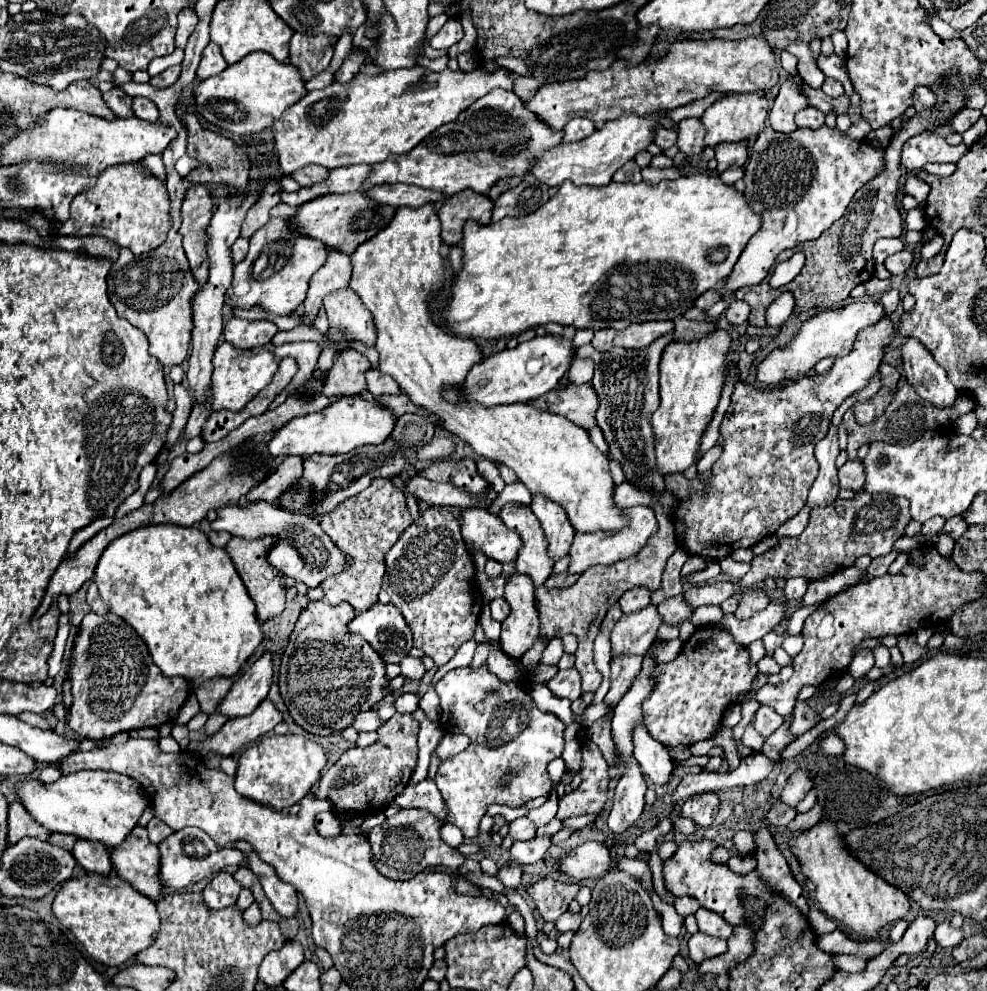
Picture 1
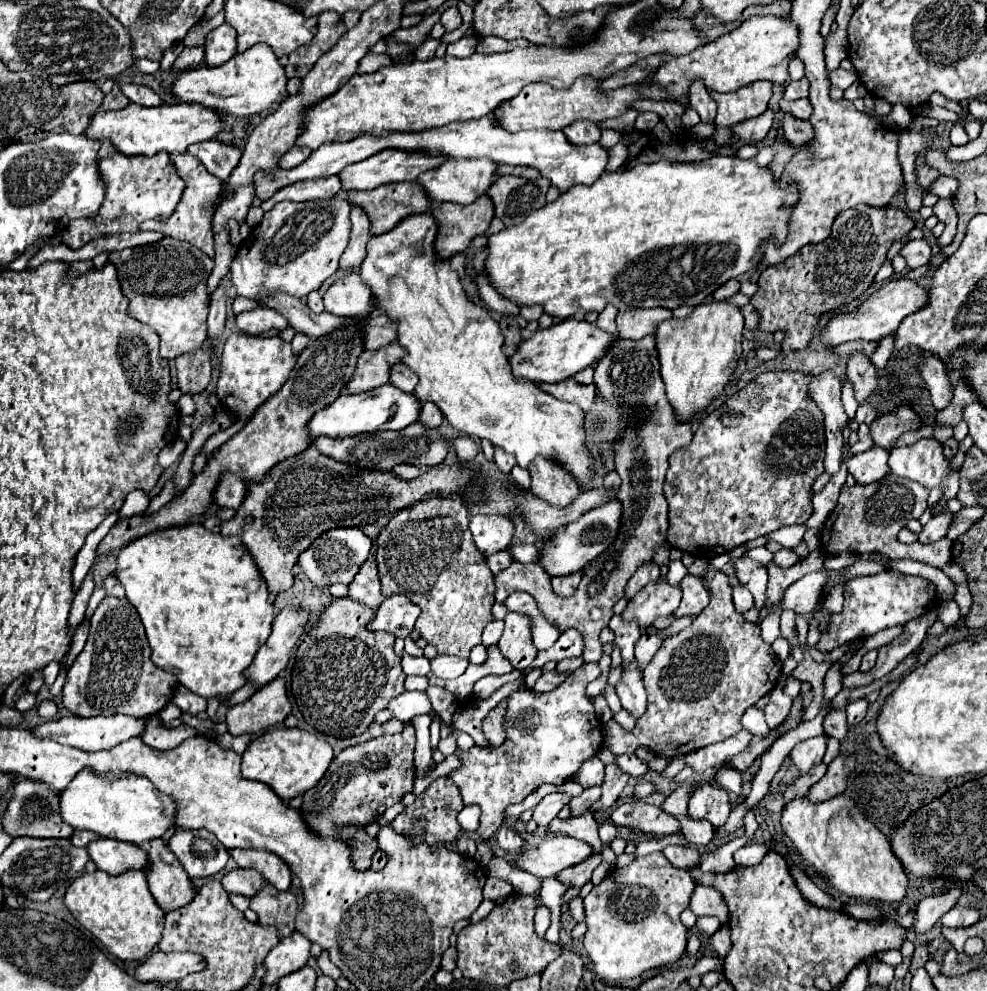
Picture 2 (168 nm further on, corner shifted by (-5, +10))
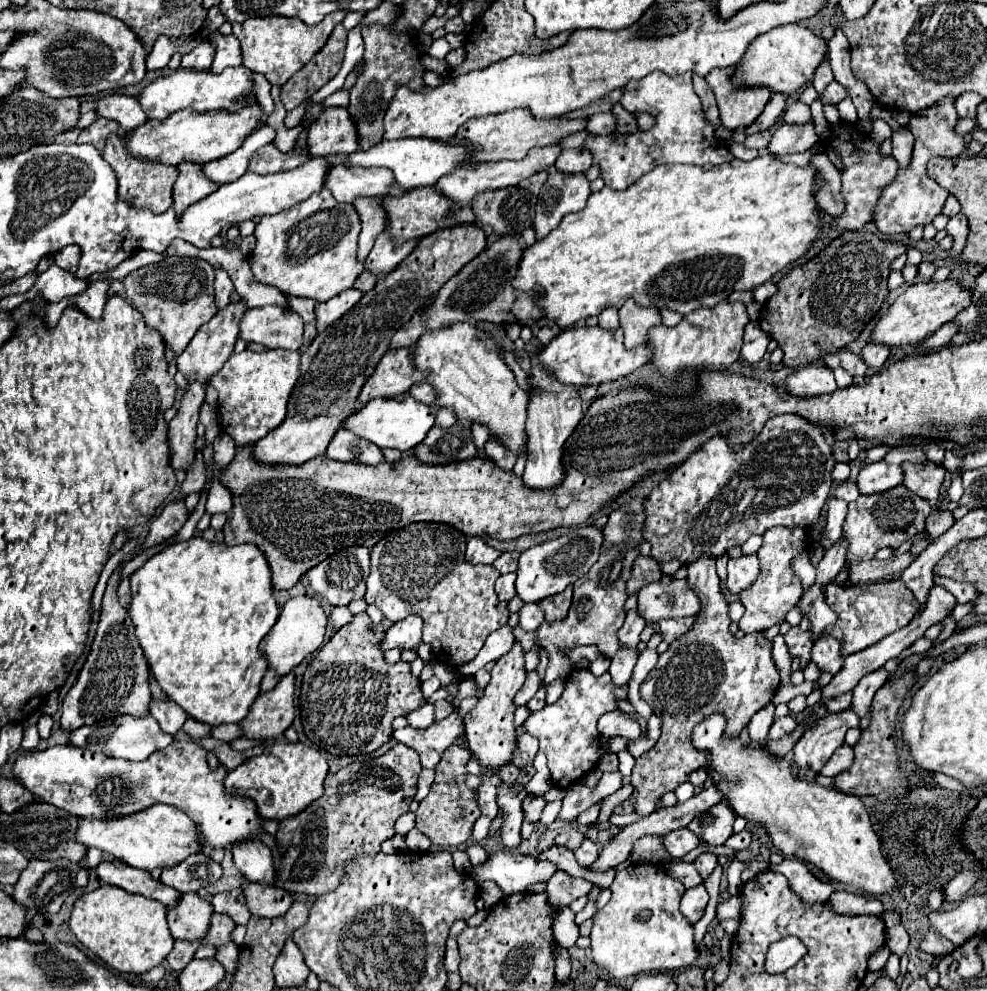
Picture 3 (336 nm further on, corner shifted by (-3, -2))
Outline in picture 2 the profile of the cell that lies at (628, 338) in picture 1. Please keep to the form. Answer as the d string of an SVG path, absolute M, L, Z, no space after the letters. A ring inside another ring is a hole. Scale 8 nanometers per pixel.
M630 308L618 312L616 326L620 338L640 340L644 336L652 336L656 332L656 324L668 318L672 318L672 310L668 308Z

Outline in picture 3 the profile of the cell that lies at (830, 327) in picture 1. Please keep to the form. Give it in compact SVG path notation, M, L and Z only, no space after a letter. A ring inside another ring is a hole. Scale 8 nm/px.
M954 280L912 284L896 298L896 302L890 306L890 310L880 318L880 322L876 324L876 328L870 334L870 342L884 344L890 348L918 344L926 336L936 332L944 322L950 322L968 304L970 304L970 292L962 286L958 286Z

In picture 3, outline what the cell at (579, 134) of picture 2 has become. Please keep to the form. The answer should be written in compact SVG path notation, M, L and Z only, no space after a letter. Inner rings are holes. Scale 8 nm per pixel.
M572 148L572 150L562 150L558 160L556 160L556 168L568 174L574 172L586 172L592 164L592 154L586 148Z

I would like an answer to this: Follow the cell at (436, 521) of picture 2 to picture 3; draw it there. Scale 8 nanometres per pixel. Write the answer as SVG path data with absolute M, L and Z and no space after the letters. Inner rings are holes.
M416 522L398 532L384 536L370 552L370 576L366 580L364 600L376 604L390 622L416 614L424 620L424 642L434 650L434 658L448 668L460 668L476 658L484 640L494 630L502 628L510 616L508 604L500 602L494 592L494 582L500 572L494 566L474 566L464 560L466 536L448 524Z

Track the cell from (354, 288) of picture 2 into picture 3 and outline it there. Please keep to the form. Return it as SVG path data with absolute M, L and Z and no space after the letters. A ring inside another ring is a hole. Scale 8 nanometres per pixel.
M356 288L344 290L342 294L316 304L316 322L318 322L318 330L322 332L326 326L334 324L338 318L342 318L342 314L346 314L352 306L358 304L358 300L362 298L362 292Z

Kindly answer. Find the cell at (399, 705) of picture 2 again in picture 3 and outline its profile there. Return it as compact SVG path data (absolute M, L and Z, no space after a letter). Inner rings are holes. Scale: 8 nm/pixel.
M426 702L418 710L406 714L406 720L412 728L428 728L434 722L434 706L430 702Z

